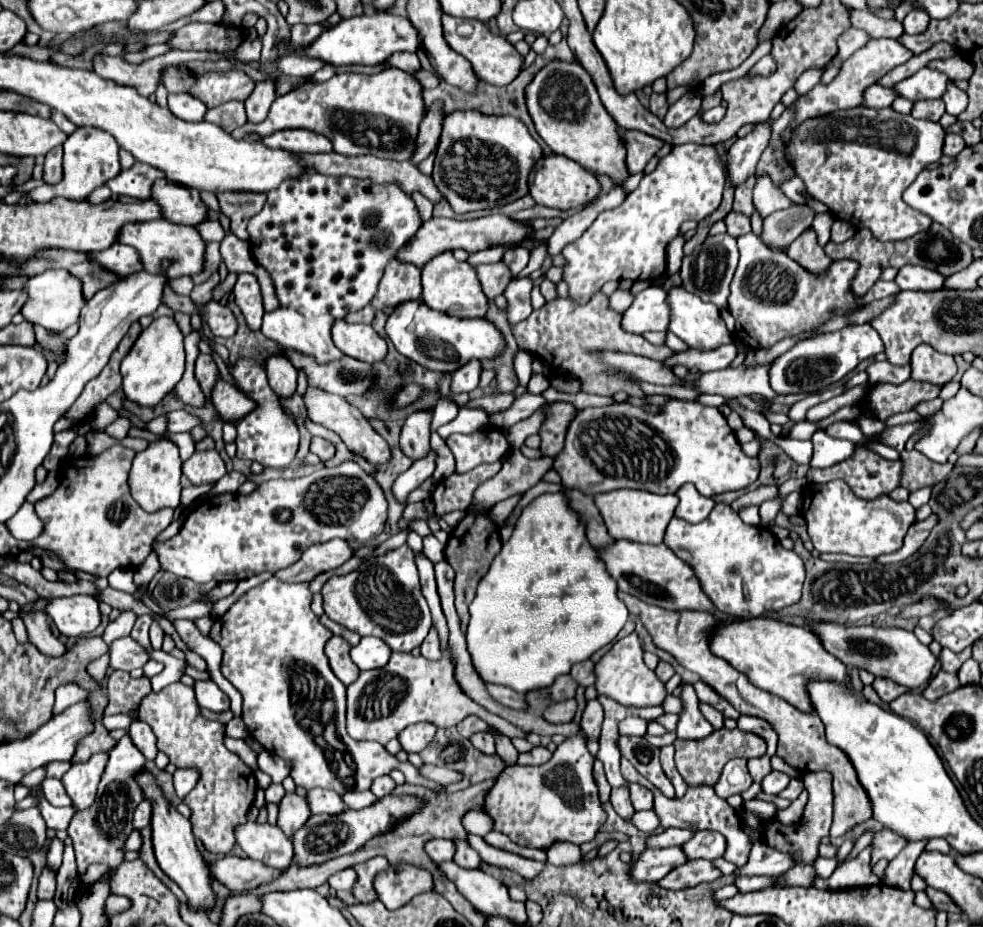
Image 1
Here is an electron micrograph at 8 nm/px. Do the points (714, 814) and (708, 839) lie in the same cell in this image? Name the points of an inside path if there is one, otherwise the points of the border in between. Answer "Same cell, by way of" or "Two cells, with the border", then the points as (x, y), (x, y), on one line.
Two cells, with the border (697, 831), (710, 829), (715, 830), (716, 832), (720, 831), (721, 833), (723, 833), (723, 835), (726, 837), (727, 842), (727, 850), (724, 857)

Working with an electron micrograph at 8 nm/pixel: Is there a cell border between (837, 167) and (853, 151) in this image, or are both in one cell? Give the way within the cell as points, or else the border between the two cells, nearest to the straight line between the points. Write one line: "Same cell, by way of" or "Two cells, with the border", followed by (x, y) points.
Same cell, by way of (844, 159)

